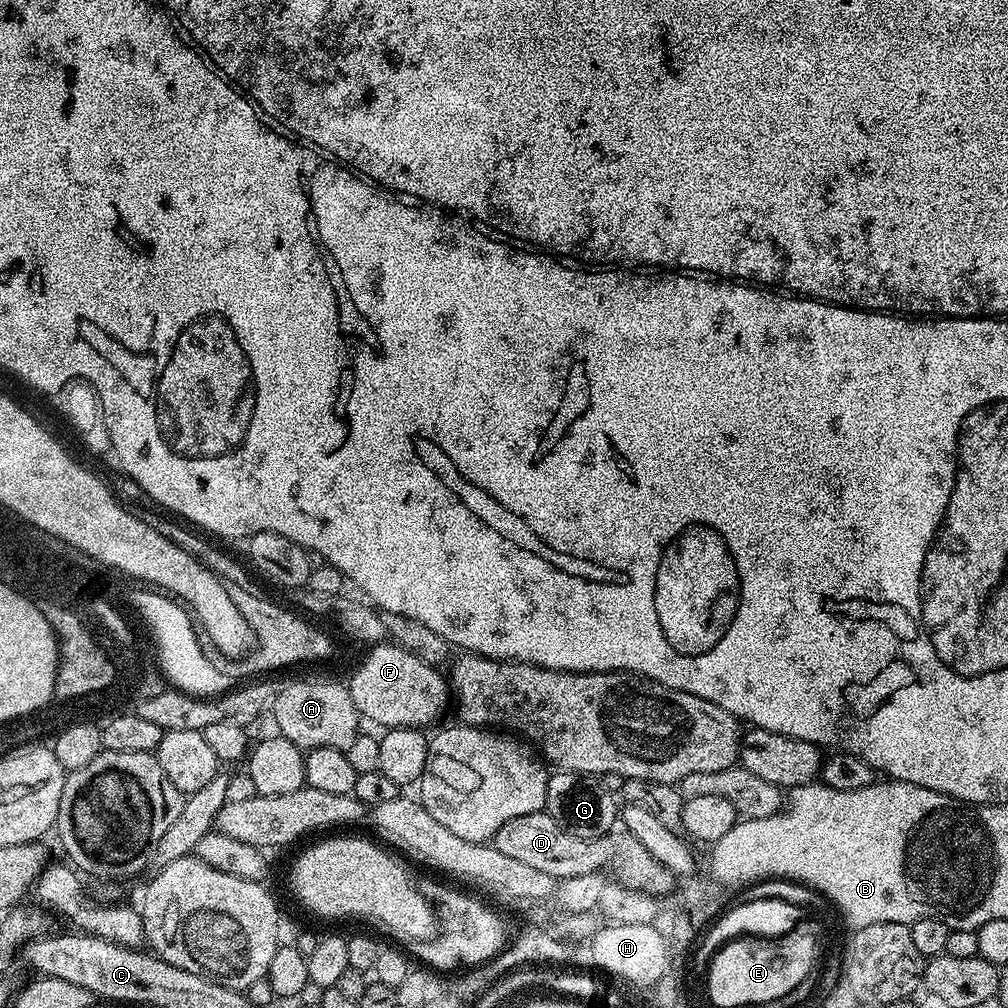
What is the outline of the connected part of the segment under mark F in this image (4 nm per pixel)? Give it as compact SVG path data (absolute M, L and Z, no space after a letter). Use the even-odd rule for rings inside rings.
M381 642L369 647L364 656L364 661L356 668L352 676L352 684L347 685L347 690L352 696L354 706L359 710L365 721L373 720L381 724L381 729L389 728L419 728L427 729L427 724L432 724L444 711L450 708L450 684L439 667L427 664L414 653L401 648L395 642Z

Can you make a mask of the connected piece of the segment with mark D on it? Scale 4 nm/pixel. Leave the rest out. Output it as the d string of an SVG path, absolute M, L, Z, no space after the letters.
M547 811L534 814L522 814L522 818L510 818L502 830L494 837L494 846L502 850L510 858L527 862L545 874L555 876L557 881L564 881L571 876L603 872L616 860L615 879L626 887L636 889L640 894L667 894L673 891L674 877L667 872L650 853L631 834L623 830L613 830L606 836L599 836L593 840L574 838L554 818L548 816Z

